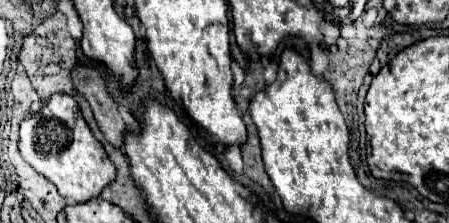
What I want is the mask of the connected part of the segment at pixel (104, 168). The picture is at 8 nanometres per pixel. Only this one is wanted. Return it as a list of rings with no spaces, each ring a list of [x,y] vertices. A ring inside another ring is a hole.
[[[54,94],[52,100],[48,102],[46,110],[48,110],[48,116],[44,116],[44,112],[42,112],[42,118],[40,118],[40,134],[38,134],[38,114],[28,116],[20,124],[20,142],[18,142],[18,148],[20,148],[22,158],[36,172],[44,174],[50,182],[54,182],[54,186],[58,188],[60,196],[64,196],[66,200],[70,200],[70,202],[76,204],[76,202],[88,202],[92,198],[98,198],[102,194],[102,190],[108,184],[114,182],[114,178],[116,178],[116,166],[110,162],[110,158],[104,152],[104,146],[94,138],[94,134],[86,126],[84,118],[80,114],[78,102],[74,102],[72,96],[68,96],[68,94]]]

